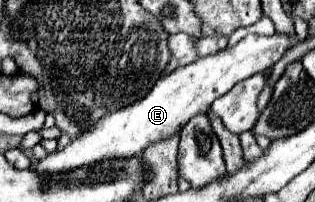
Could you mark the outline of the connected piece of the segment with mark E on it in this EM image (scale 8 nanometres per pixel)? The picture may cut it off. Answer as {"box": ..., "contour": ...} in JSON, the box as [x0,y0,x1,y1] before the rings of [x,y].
{"box":[34,32,298,176],"contour":[[[278,32],[272,36],[248,34],[232,48],[224,48],[212,56],[198,58],[196,62],[188,66],[180,66],[170,74],[162,74],[160,80],[156,80],[156,84],[144,98],[140,98],[136,104],[130,104],[126,108],[120,108],[100,118],[94,124],[94,128],[90,128],[88,132],[82,132],[68,146],[64,146],[62,150],[50,152],[46,158],[38,160],[34,170],[40,176],[46,176],[46,174],[54,176],[62,172],[72,172],[76,168],[100,164],[104,160],[140,156],[144,148],[148,148],[150,144],[168,140],[170,136],[180,132],[182,126],[188,124],[188,120],[192,120],[192,116],[206,114],[210,104],[216,98],[228,94],[240,80],[246,80],[258,72],[268,70],[294,44],[298,44],[296,36],[280,36]]]}

